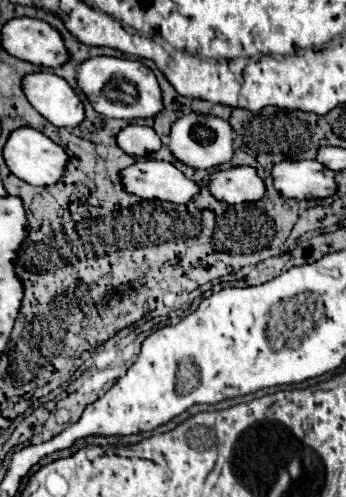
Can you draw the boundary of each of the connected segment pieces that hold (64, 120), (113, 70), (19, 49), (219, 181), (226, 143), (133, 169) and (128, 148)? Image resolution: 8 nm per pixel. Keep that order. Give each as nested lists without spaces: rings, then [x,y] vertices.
[[[33,72],[23,76],[23,94],[31,106],[51,124],[75,128],[83,122],[83,104],[73,88],[53,72]]]
[[[95,56],[81,62],[77,68],[77,84],[85,92],[93,110],[107,118],[149,118],[155,116],[161,104],[161,90],[155,74],[137,60],[113,58],[113,56]]]
[[[11,18],[1,28],[1,46],[15,58],[55,68],[67,62],[67,50],[55,28],[35,18]]]
[[[249,166],[219,170],[211,174],[205,184],[211,196],[225,204],[255,202],[263,196],[263,180]]]
[[[187,114],[187,116],[181,116],[173,126],[171,126],[171,134],[169,134],[169,150],[171,154],[183,162],[185,166],[191,166],[191,168],[215,168],[215,166],[221,166],[225,162],[229,162],[233,158],[233,132],[231,132],[231,126],[221,120],[221,118],[215,118],[215,116],[203,116],[203,114]]]
[[[137,160],[131,166],[121,168],[119,182],[125,192],[143,200],[183,204],[199,192],[199,186],[187,180],[173,164],[159,160]]]
[[[129,124],[117,134],[117,144],[123,152],[135,158],[147,158],[149,154],[157,152],[163,144],[161,138],[155,134],[151,126]]]

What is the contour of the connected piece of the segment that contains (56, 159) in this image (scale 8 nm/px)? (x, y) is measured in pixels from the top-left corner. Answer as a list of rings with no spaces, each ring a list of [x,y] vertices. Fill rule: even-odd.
[[[27,126],[17,128],[9,134],[9,138],[3,146],[3,156],[5,156],[5,162],[7,162],[9,170],[17,178],[21,178],[21,180],[25,180],[33,186],[51,186],[51,184],[55,184],[61,178],[63,168],[67,166],[67,154],[63,152],[63,148],[57,146],[53,140],[49,140],[39,130],[27,128]]]

